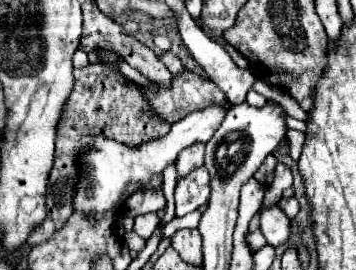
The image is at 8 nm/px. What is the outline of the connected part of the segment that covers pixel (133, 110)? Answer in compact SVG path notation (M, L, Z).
M90 63L84 69L74 69L74 89L66 101L64 113L58 123L58 139L56 139L56 159L54 167L48 177L48 193L46 193L46 209L48 217L42 223L42 227L36 227L30 235L28 243L40 245L48 241L72 215L70 211L70 197L74 191L74 175L76 175L76 157L88 145L88 135L102 133L114 141L126 143L126 145L138 145L154 137L166 135L170 125L160 123L158 117L152 115L150 107L142 103L142 95L138 95L136 85L124 83L124 79L110 71L108 67L102 67L98 63Z

